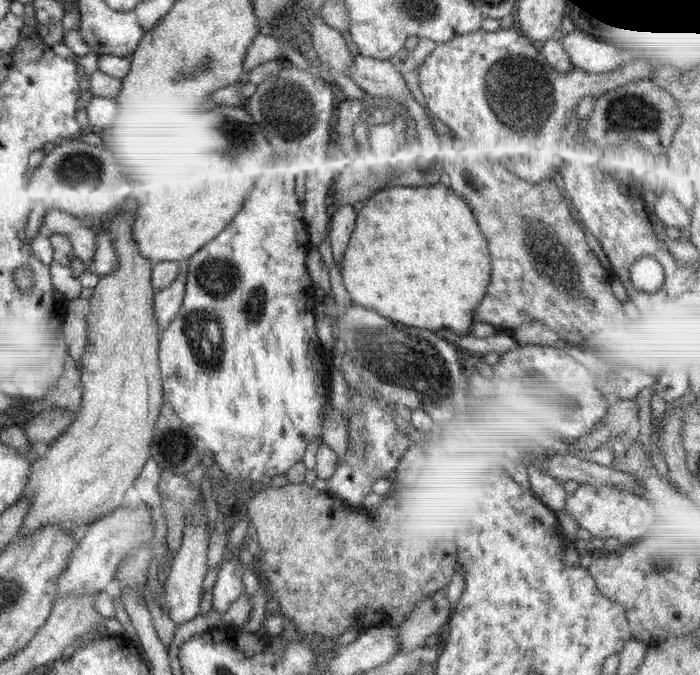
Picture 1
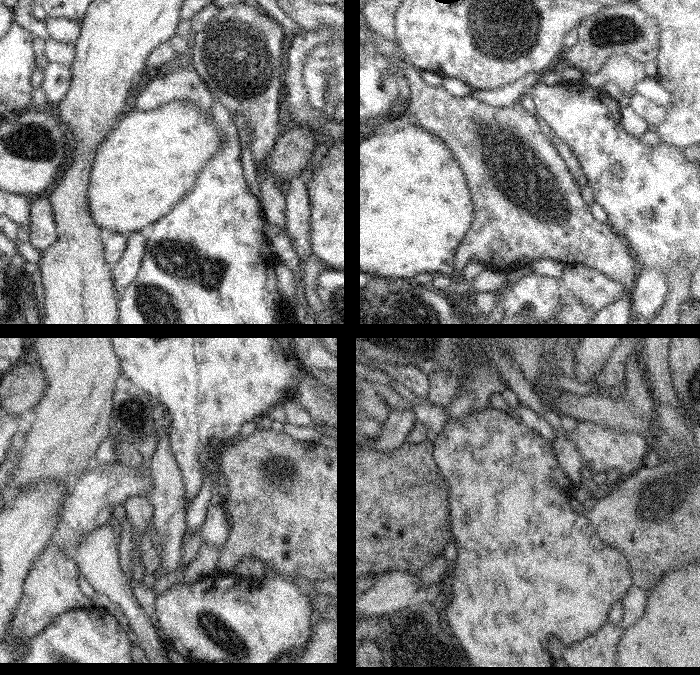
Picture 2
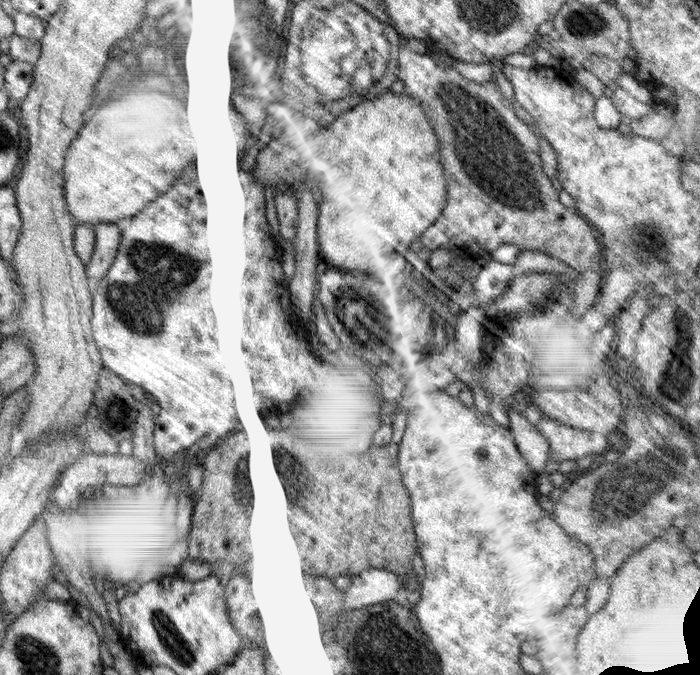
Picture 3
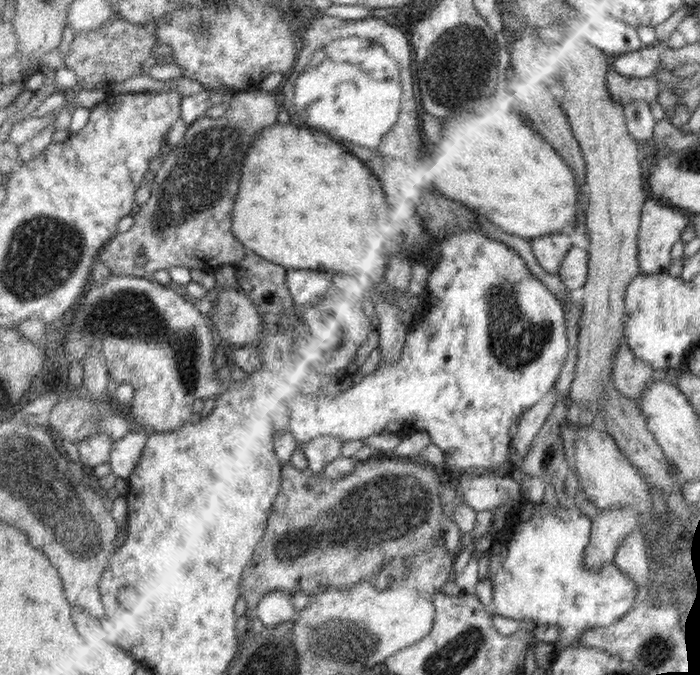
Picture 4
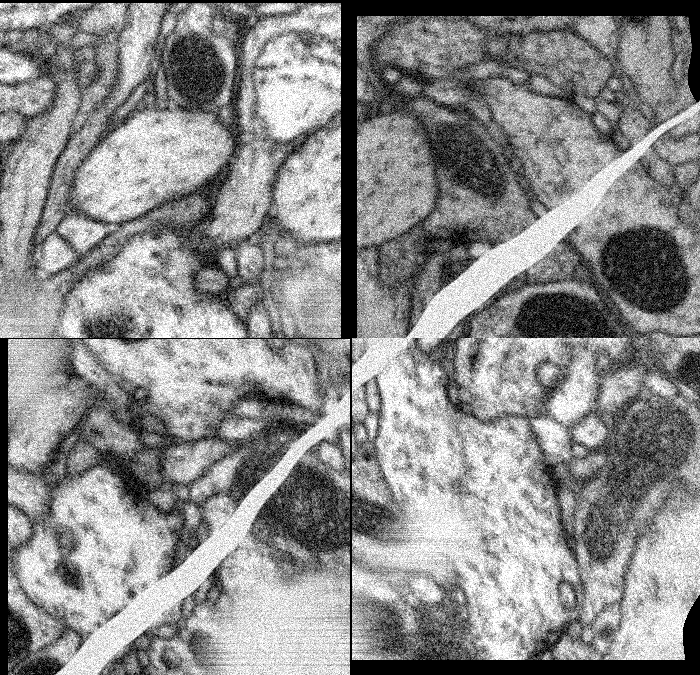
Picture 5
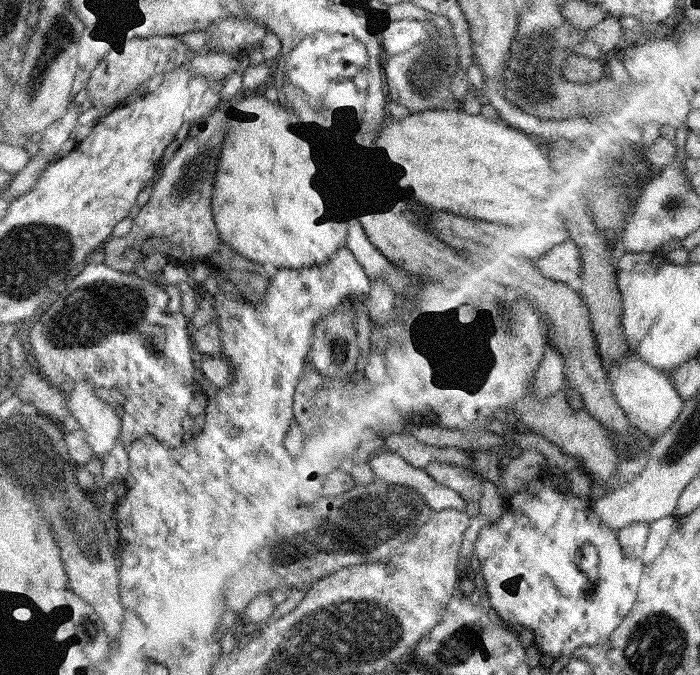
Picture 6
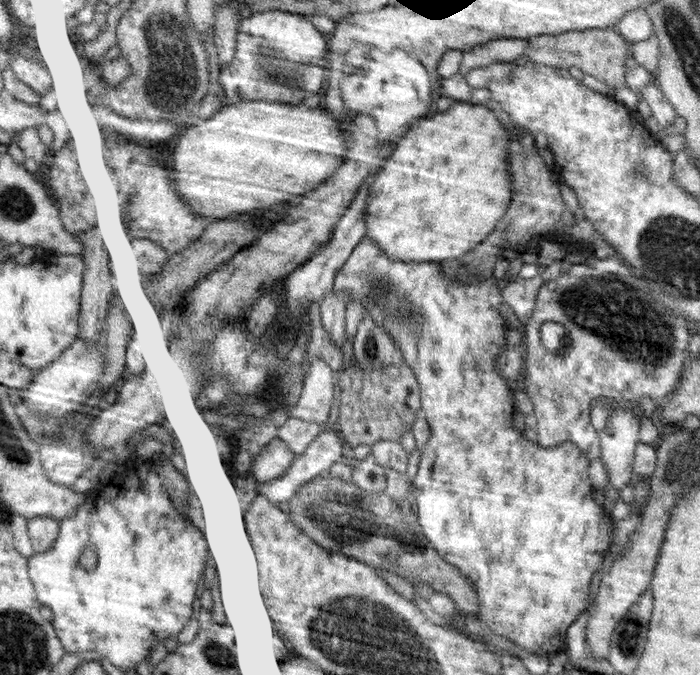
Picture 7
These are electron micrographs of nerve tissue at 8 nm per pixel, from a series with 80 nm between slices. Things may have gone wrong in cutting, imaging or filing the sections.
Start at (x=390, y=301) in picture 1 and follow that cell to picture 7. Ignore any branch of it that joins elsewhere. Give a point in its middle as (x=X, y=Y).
(x=444, y=190)

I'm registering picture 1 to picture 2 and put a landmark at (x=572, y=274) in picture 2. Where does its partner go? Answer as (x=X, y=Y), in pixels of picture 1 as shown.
(x=591, y=361)

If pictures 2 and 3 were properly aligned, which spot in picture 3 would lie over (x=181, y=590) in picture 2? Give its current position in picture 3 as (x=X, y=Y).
(x=141, y=589)

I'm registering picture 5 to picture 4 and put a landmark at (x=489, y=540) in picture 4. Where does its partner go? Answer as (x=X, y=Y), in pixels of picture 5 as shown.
(x=169, y=517)

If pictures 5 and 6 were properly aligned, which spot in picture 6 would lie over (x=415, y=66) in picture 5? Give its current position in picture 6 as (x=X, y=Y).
(x=248, y=55)

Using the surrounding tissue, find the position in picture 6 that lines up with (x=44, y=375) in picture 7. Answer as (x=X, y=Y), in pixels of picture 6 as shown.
(x=650, y=378)

